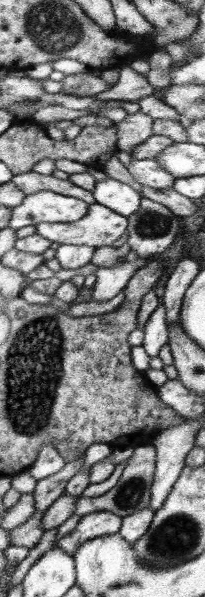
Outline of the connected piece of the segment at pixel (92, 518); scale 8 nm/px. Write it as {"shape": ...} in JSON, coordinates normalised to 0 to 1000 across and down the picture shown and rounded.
{"shape":[[[473,856],[405,863],[371,883],[327,896],[263,906],[263,916],[356,931],[400,910],[463,899],[576,894],[590,866],[541,856]]]}

